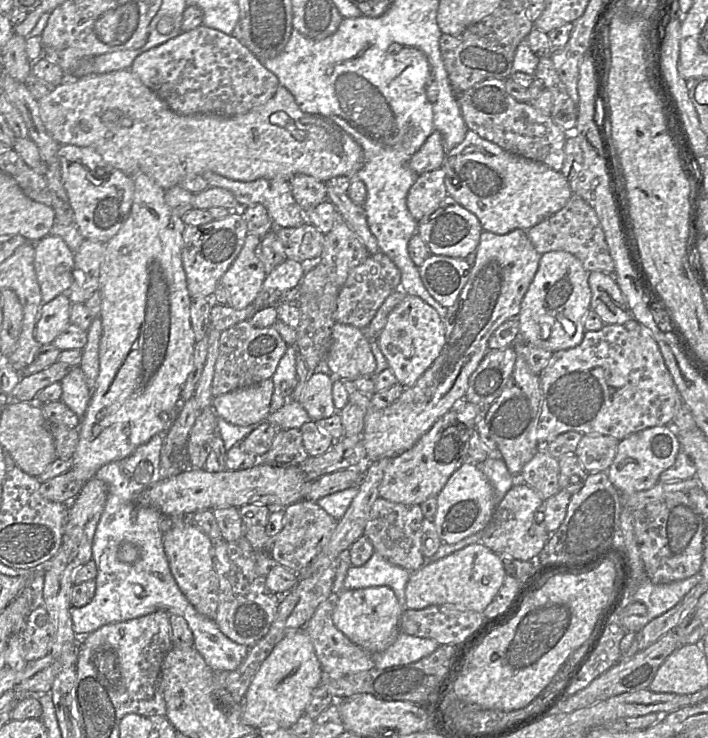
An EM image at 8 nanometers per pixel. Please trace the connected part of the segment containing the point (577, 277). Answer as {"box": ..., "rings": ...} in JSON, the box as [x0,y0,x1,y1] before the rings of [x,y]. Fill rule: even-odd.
{"box":[519,252,592,353],"rings":[[[569,252],[542,254],[537,272],[521,302],[519,339],[553,353],[578,346],[585,333],[584,317],[591,309],[592,293],[588,276],[589,272],[580,260]]]}

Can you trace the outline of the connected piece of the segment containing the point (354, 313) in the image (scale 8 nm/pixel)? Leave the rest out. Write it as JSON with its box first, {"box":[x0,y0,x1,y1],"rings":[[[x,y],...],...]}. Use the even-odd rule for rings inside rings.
{"box":[334,251,400,330],"rings":[[[381,251],[369,255],[349,272],[346,282],[340,287],[334,313],[335,322],[365,330],[385,300],[400,288],[400,283],[400,270],[387,255]]]}

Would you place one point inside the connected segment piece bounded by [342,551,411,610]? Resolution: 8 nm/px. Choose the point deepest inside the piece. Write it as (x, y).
(377, 571)

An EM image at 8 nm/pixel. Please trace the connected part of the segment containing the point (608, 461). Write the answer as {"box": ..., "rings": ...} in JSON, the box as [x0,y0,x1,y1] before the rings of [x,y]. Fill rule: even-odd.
{"box":[575,434,620,473],"rings":[[[584,434],[575,455],[587,473],[607,471],[612,464],[620,440],[601,434]]]}

